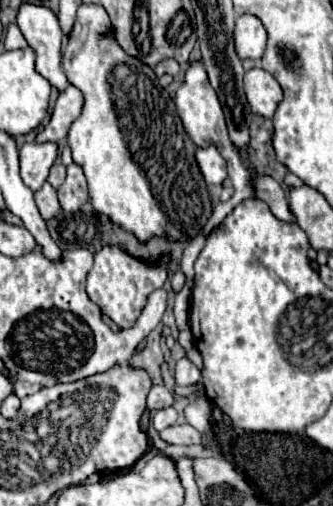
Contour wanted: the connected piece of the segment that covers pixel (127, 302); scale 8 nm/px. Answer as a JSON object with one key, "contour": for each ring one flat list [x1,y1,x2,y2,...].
{"contour":[[105,245,101,251,95,253,93,269,87,275,87,295,119,329,133,327,143,307,147,305,147,295,151,295,151,291,161,289,167,281,169,263,169,255,163,255,157,261,147,261,129,255,121,245]]}

